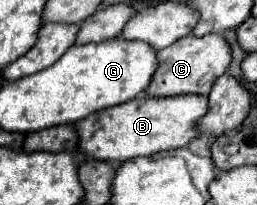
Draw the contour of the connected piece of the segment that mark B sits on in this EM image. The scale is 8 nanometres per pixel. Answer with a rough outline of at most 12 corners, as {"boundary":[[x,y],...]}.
{"boundary":[[139,96],[75,124],[79,152],[125,162],[195,138],[205,96]]}

